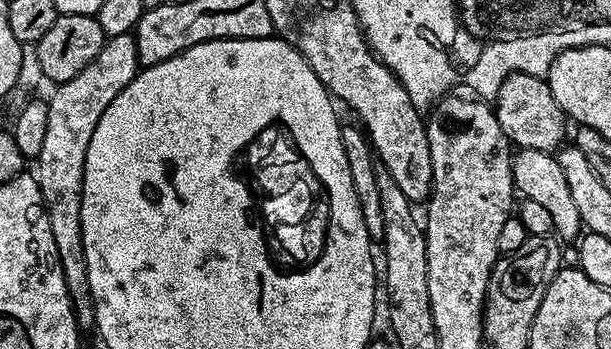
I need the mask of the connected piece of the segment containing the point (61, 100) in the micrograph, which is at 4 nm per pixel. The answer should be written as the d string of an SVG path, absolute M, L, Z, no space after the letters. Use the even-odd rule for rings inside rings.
M133 33L112 35L100 48L96 60L67 82L59 82L53 87L54 95L48 98L48 133L44 135L44 145L40 147L36 159L36 177L42 199L46 201L48 220L52 224L52 236L60 256L66 287L70 300L74 303L74 319L83 331L95 329L94 301L88 288L88 272L84 264L84 244L80 208L82 207L82 181L84 180L84 160L88 156L88 144L100 116L120 96L120 92L137 76L140 67L136 56ZM78 269L78 274L74 274Z

